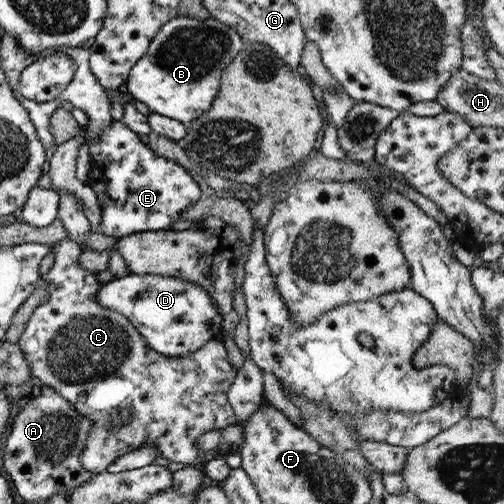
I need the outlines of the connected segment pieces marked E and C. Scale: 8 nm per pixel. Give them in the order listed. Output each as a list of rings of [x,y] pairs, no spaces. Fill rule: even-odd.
[[[112,120],[101,135],[95,137],[89,145],[89,173],[83,181],[95,194],[101,208],[101,234],[109,237],[122,237],[143,231],[169,230],[169,226],[181,220],[181,212],[187,206],[193,206],[201,192],[195,179],[175,161],[158,156],[146,144],[139,141],[138,133],[129,130],[122,121]]]
[[[67,238],[52,243],[50,248],[55,252],[54,262],[49,271],[39,275],[38,280],[49,291],[46,299],[31,312],[16,343],[29,364],[31,377],[37,378],[45,390],[59,393],[79,413],[93,421],[85,447],[81,448],[80,466],[97,475],[106,471],[109,464],[123,454],[146,444],[154,446],[157,456],[171,463],[194,465],[201,451],[196,443],[201,434],[237,424],[227,395],[238,370],[231,365],[224,344],[218,338],[209,339],[184,357],[165,357],[149,349],[145,339],[123,313],[117,313],[115,309],[103,307],[95,301],[97,290],[102,284],[92,272],[79,265],[78,257],[83,250],[81,246]],[[125,407],[131,411],[131,420],[119,428],[107,428],[107,421]]]

